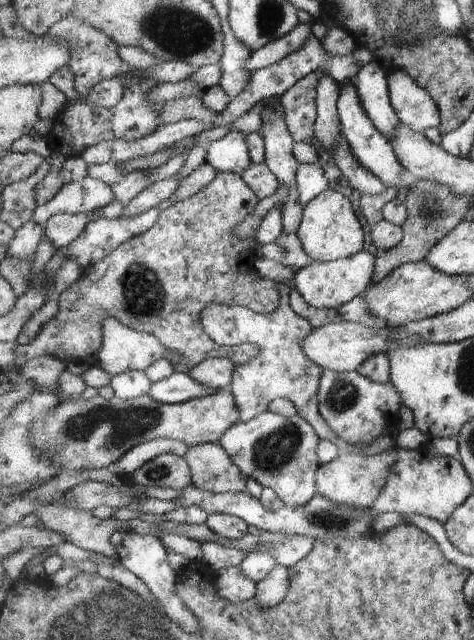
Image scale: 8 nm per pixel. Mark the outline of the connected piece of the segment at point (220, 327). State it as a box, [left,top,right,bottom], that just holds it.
[200,283,396,455]

